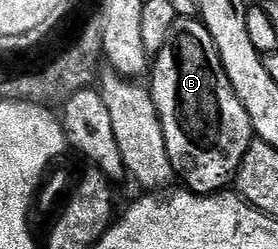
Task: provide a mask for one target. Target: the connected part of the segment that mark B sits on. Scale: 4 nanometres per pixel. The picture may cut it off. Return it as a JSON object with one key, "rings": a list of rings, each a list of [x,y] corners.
{"rings":[[[178,18],[170,30],[170,38],[166,38],[166,46],[154,57],[151,76],[150,91],[179,183],[197,196],[210,196],[227,189],[240,169],[254,133],[246,106],[238,102],[226,70],[222,70],[222,58],[218,58],[210,30],[199,19]]]}

